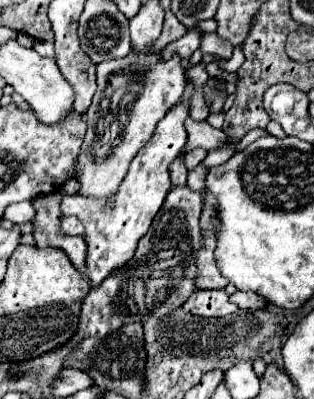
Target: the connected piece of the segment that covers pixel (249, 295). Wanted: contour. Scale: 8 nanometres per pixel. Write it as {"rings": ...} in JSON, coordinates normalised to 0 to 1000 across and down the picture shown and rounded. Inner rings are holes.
{"rings":[[[748,732],[736,742],[736,752],[761,767],[761,772],[780,772],[780,777],[838,777],[844,772],[844,752],[831,742],[818,742],[812,732]]]}

